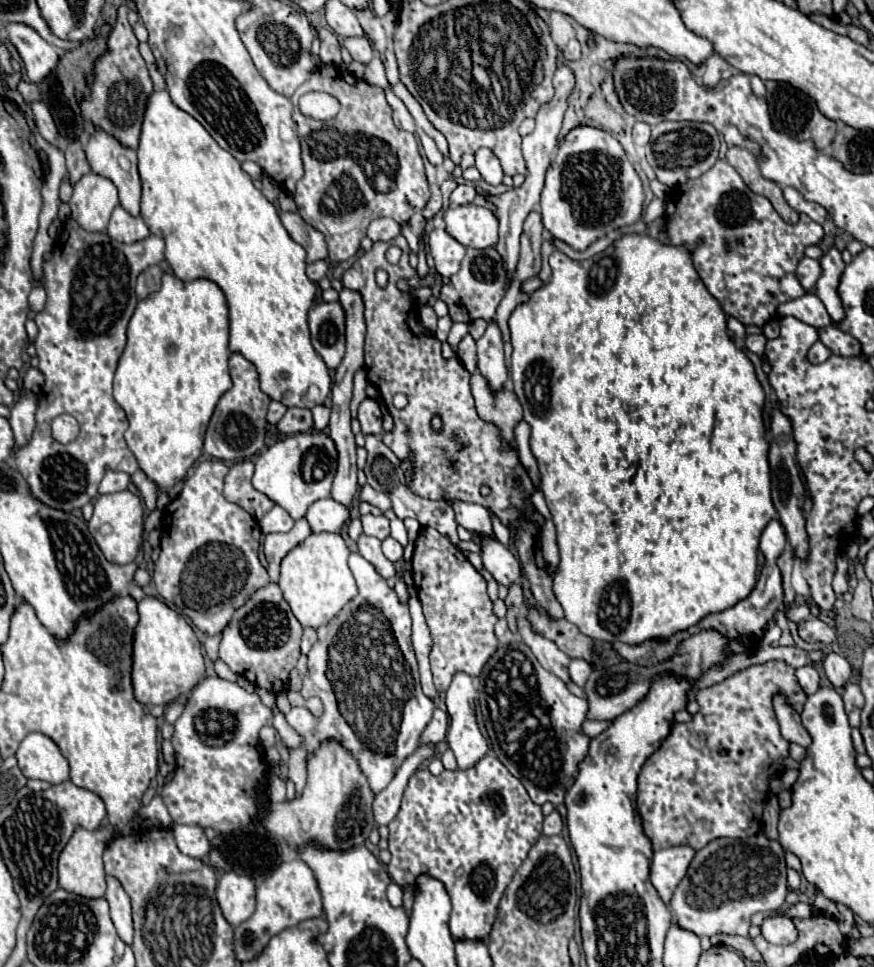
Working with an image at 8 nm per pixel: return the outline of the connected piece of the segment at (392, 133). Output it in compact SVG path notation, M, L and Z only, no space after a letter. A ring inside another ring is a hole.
M320 66L314 70L292 96L296 132L302 144L304 176L294 192L298 214L324 234L328 244L330 262L338 264L354 256L360 248L360 240L366 236L366 228L374 218L388 216L398 224L406 224L416 212L424 210L430 188L424 174L424 164L418 154L418 140L414 134L398 130L392 122L392 110L386 104L384 90L358 80L354 74L334 68ZM322 90L338 98L340 112L334 120L320 122L306 118L298 110L298 98L306 92ZM374 176L388 176L388 192L378 192ZM324 222L358 222L356 228L336 234Z

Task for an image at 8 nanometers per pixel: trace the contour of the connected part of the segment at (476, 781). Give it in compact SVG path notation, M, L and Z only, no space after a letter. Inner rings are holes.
M484 756L476 766L468 770L444 770L440 776L432 776L426 768L416 770L410 778L402 808L388 824L390 828L390 854L392 860L386 866L394 884L402 890L410 886L418 890L418 876L428 874L440 880L452 900L450 934L454 940L486 940L492 924L496 922L496 908L512 876L526 860L532 844L542 836L542 810L534 804L518 778L514 778L496 756Z

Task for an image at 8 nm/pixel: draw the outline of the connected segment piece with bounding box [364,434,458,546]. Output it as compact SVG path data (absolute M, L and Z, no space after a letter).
M368 434L366 436L366 450L368 450L368 462L366 462L366 478L368 478L368 484L378 490L378 492L384 492L390 502L392 502L392 510L394 514L404 520L404 518L414 518L418 520L422 526L430 526L430 528L436 528L440 534L444 534L446 538L450 538L456 546L458 546L458 534L456 534L456 520L454 520L454 512L452 512L452 506L446 502L446 500L426 500L426 498L420 498L416 496L408 484L406 484L406 478L404 478L404 472L400 468L400 460L398 456L376 436Z

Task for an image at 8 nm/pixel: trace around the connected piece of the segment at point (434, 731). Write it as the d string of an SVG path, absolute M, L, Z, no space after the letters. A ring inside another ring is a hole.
M436 708L434 716L432 716L432 722L426 726L426 730L422 734L422 744L426 744L426 742L434 742L434 744L444 742L446 730L448 730L448 722L450 722L448 720L448 712Z

